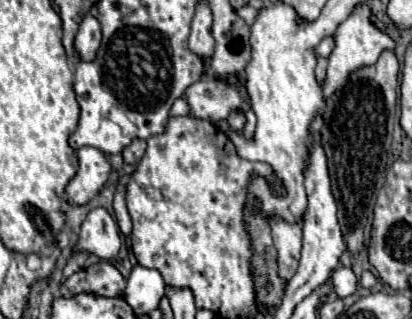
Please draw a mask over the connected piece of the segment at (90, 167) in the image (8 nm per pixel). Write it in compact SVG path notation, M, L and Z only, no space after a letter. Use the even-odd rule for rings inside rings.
M90 146L78 150L78 172L66 186L66 196L70 204L88 204L110 176L108 158Z

